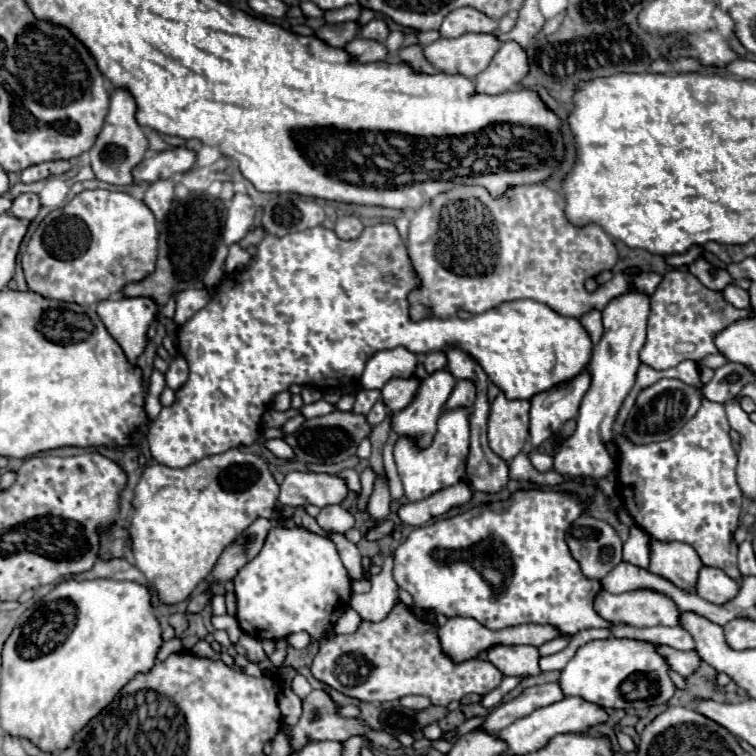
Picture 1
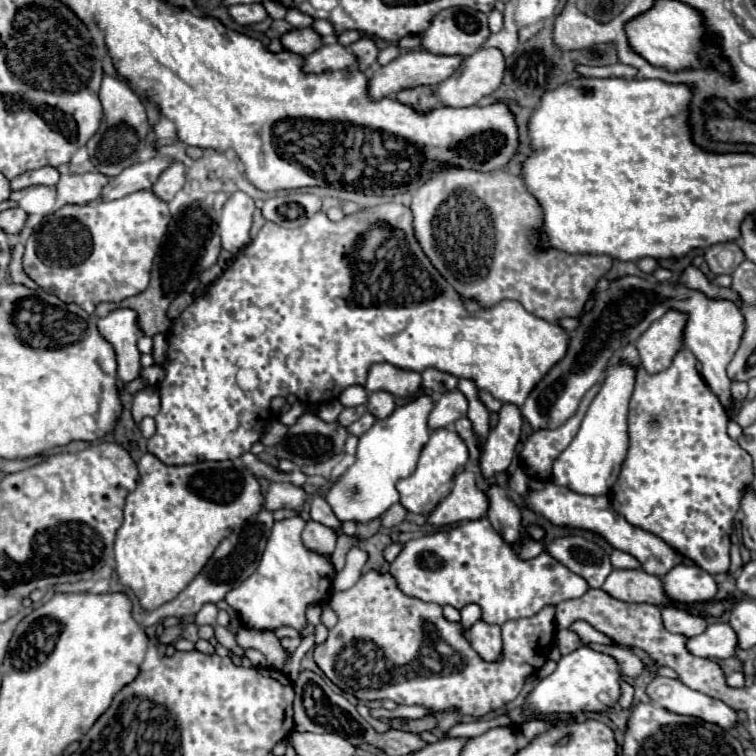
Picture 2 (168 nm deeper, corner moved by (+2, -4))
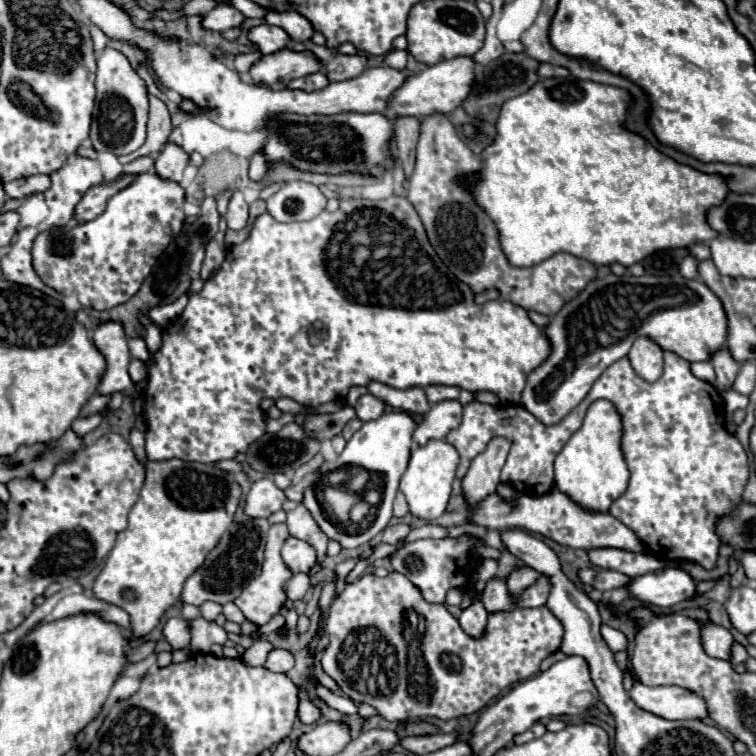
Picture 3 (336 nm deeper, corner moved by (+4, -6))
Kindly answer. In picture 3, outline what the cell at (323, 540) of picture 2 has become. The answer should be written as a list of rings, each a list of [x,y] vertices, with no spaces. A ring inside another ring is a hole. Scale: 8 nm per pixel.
[[[288,537],[282,547],[282,559],[292,569],[292,573],[308,573],[308,569],[316,563],[316,551],[310,543],[296,537]]]

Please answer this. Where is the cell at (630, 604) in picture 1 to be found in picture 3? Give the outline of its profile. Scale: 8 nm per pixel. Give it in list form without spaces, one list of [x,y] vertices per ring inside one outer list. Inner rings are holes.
[[[696,619],[698,627],[700,627],[700,641],[704,651],[710,657],[718,657],[718,659],[730,659],[730,645],[734,641],[734,637],[730,635],[730,631],[726,631],[724,627],[712,623],[710,619]]]

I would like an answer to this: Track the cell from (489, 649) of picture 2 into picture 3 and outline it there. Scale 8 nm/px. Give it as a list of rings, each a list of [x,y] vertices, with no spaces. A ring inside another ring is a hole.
[[[476,601],[468,609],[464,609],[460,615],[460,627],[464,629],[464,633],[468,633],[474,639],[484,637],[486,623],[488,623],[488,613],[486,613],[482,601]]]

